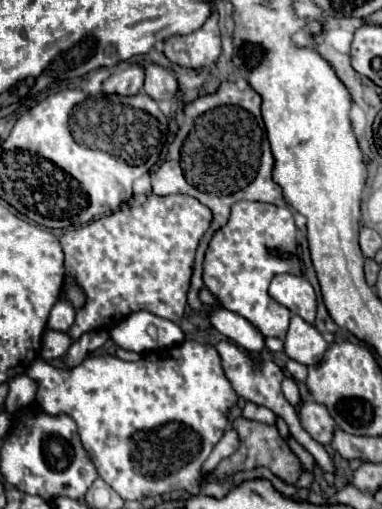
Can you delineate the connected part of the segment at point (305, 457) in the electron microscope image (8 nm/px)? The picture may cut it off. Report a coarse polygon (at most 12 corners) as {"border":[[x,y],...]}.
{"border":[[294,437],[288,439],[290,449],[302,463],[302,469],[312,473],[314,461],[308,451],[296,443]]}

